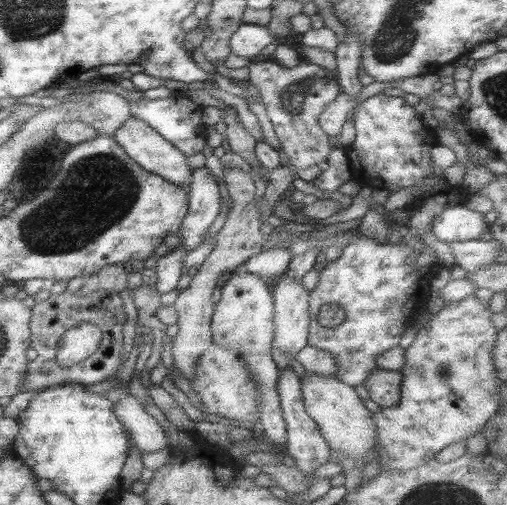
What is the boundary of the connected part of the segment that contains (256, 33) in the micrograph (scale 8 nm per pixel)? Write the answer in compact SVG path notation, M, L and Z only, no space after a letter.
M241 24L230 37L230 53L239 57L253 58L273 41L273 34L268 27Z

